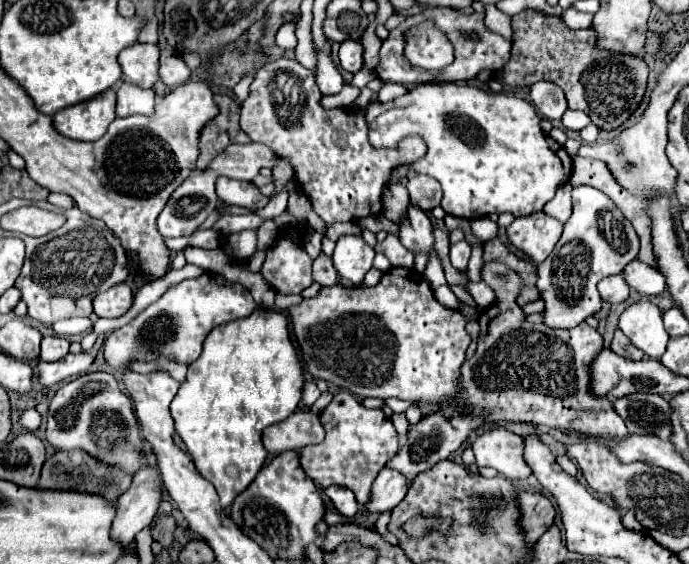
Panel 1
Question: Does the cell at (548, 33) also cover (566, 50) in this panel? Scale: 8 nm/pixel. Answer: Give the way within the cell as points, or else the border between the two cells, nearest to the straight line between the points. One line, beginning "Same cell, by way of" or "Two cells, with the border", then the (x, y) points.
Same cell, by way of (560, 39)

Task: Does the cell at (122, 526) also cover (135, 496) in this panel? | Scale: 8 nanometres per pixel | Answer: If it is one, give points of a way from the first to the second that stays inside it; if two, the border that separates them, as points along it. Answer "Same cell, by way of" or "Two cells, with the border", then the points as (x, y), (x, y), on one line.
Same cell, by way of (123, 524)

